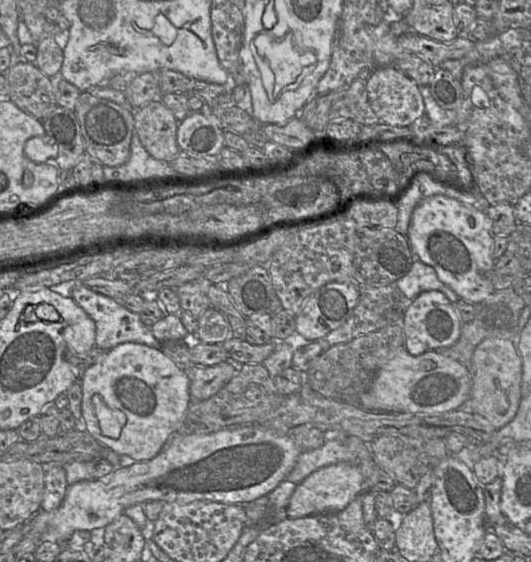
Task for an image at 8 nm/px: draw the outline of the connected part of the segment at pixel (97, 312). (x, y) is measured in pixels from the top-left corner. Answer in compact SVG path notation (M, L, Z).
M78 284L74 287L71 298L94 321L96 328L96 347L107 351L119 344L133 342L144 344L161 351L158 340L154 337L151 329L142 323L139 314L129 311L118 300L94 292L83 284Z

